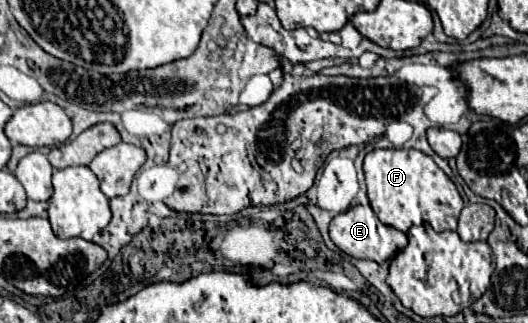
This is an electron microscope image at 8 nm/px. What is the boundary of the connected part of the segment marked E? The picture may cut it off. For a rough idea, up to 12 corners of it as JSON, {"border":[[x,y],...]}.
{"border":[[370,205],[330,221],[330,237],[350,257],[378,264],[408,244]]}

